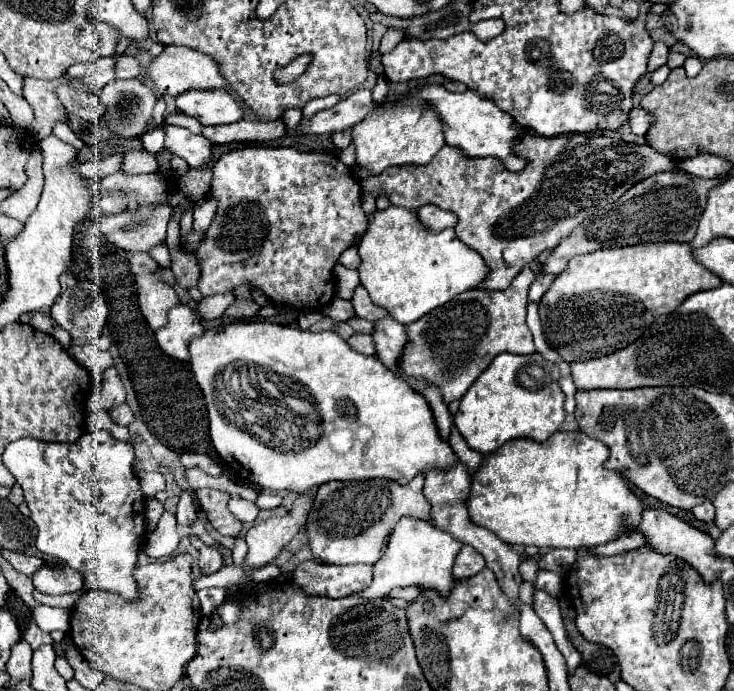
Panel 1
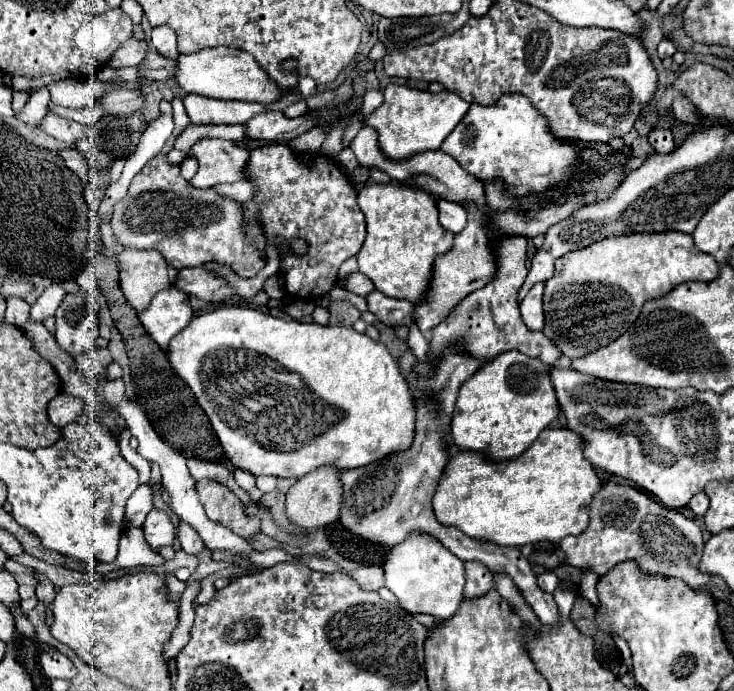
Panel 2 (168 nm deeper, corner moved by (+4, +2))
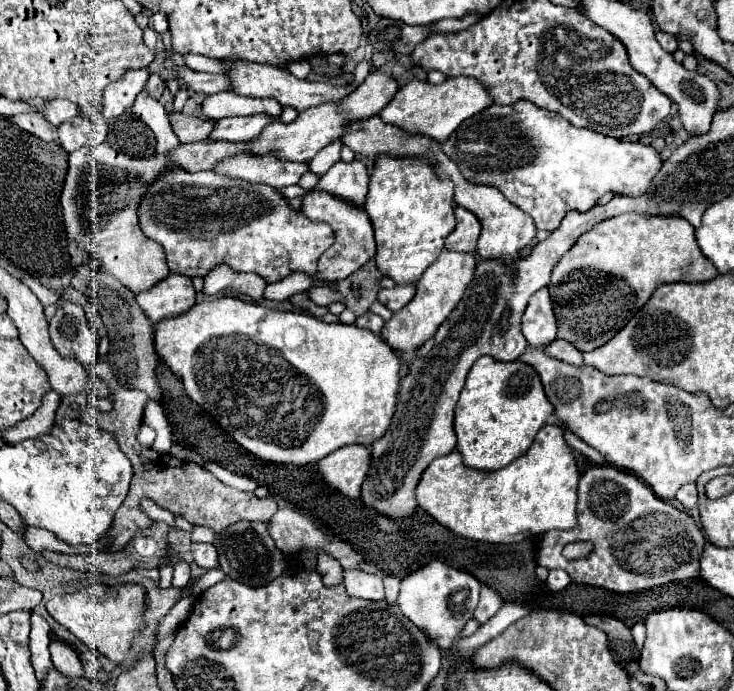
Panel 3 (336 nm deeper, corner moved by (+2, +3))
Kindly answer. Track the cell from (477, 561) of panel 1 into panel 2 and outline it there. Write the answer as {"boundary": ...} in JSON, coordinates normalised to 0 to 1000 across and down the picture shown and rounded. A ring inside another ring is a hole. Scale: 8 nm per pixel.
{"boundary":[[[635,812],[632,823],[635,823],[635,847],[632,847],[635,867],[654,864],[668,852],[673,852],[668,829],[665,823],[659,823],[659,818],[654,818],[654,812]]]}

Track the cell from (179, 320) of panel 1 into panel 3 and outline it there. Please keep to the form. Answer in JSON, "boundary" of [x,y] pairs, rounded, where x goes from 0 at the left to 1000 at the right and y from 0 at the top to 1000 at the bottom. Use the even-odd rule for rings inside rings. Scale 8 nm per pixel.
{"boundary":[[[232,394],[226,405],[218,405],[210,417],[188,423],[185,437],[207,466],[215,466],[221,460],[256,452],[267,437],[267,420],[262,414],[262,402]]]}

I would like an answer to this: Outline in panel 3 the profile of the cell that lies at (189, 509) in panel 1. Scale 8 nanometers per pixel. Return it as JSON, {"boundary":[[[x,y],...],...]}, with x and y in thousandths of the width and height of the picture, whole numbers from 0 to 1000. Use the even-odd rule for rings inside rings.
{"boundary":[[[262,787],[262,802],[264,802],[264,813],[275,822],[297,822],[297,799],[289,787]]]}

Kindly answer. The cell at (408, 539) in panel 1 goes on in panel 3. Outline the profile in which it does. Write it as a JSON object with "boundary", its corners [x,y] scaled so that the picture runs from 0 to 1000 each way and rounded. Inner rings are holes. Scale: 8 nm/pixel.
{"boundary":[[[591,810],[548,839],[542,877],[564,906],[569,906],[586,926],[597,932],[597,938],[610,941],[624,929],[627,915],[643,894],[651,874],[651,860],[654,842],[646,834]]]}

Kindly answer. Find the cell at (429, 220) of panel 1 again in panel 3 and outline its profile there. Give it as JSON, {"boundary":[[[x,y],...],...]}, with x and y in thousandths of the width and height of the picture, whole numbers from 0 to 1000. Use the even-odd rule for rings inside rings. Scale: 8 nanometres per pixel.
{"boundary":[[[621,298],[621,330],[619,336],[608,344],[605,359],[616,359],[624,365],[649,365],[651,356],[651,342],[654,342],[654,318],[635,301]]]}

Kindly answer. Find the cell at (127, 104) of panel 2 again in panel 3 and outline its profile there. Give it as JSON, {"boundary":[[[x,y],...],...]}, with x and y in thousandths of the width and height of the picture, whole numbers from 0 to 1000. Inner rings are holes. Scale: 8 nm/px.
{"boundary":[[[207,107],[204,116],[202,116],[202,122],[199,122],[199,130],[202,130],[202,136],[204,136],[207,142],[218,142],[221,133],[226,130],[226,119],[223,119],[215,107]]]}

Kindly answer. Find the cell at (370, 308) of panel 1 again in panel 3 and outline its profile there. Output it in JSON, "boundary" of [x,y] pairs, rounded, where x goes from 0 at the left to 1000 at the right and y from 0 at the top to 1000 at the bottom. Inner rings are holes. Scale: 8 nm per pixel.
{"boundary":[[[550,411],[550,414],[537,414],[537,417],[520,417],[515,425],[515,434],[529,443],[534,452],[542,452],[550,446],[561,431],[564,431],[567,414],[564,411]]]}

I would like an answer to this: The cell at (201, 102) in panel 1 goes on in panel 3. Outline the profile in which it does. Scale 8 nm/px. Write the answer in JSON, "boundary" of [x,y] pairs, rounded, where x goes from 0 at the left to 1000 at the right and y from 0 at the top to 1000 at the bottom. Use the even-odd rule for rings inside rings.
{"boundary":[[[300,133],[281,139],[275,162],[286,174],[300,174],[308,168],[343,168],[343,165],[362,165],[368,171],[381,171],[384,153],[371,142],[335,142],[319,133]]]}

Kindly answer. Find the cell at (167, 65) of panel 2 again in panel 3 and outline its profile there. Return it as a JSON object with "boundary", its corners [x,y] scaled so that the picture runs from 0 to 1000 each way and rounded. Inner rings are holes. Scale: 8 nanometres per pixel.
{"boundary":[[[256,97],[243,103],[243,116],[257,130],[278,136],[297,136],[313,130],[313,113],[305,107],[267,104]]]}

